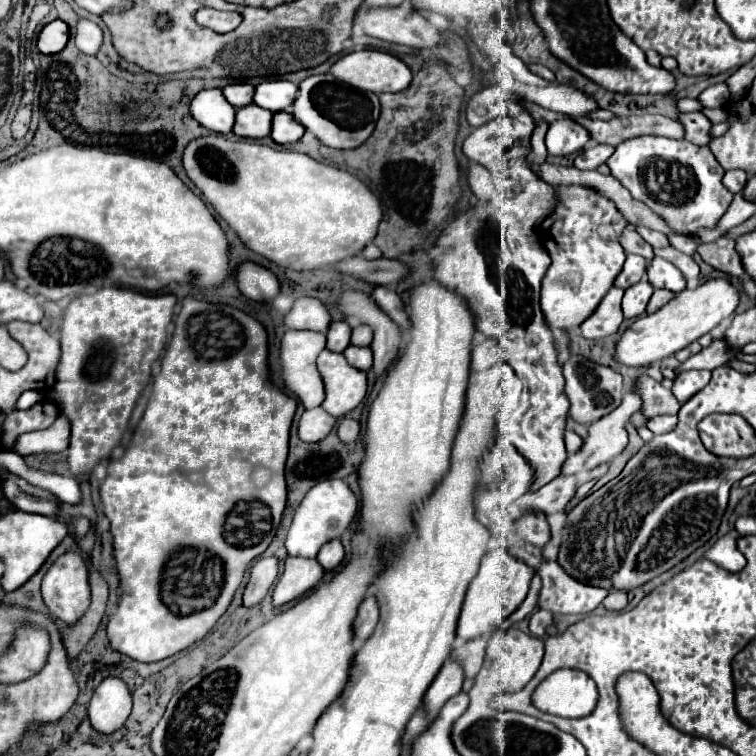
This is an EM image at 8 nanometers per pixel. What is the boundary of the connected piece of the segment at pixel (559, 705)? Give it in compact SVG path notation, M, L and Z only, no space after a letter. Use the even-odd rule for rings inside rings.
M559 670L563 676L545 678L533 692L533 704L539 710L563 718L583 718L597 704L597 686L581 670Z

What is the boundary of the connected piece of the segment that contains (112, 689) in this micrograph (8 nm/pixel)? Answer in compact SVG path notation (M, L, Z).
M119 676L105 678L89 702L89 720L97 732L111 734L119 730L131 714L131 692Z

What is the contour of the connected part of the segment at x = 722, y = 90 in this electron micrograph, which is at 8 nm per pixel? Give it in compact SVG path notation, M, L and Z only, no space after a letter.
M725 82L721 84L715 84L715 86L709 86L707 90L703 90L699 94L699 102L703 102L705 108L717 108L717 106L723 106L729 98L729 86Z

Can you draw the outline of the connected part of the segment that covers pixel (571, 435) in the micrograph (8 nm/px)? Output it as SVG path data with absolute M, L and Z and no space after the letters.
M565 432L565 448L567 448L567 454L573 454L575 450L579 450L583 446L583 440L575 434L575 432Z

